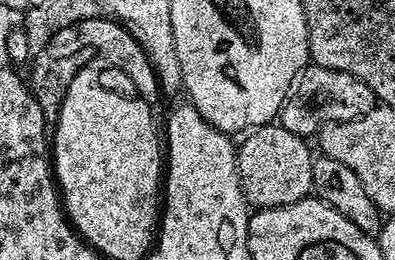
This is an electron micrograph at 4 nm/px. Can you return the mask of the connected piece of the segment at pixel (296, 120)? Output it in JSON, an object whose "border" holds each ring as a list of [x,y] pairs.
{"border":[[[308,63],[295,76],[295,82],[292,83],[283,106],[279,109],[277,121],[298,137],[307,139],[310,138],[310,133],[311,136],[318,134],[325,125],[357,119],[373,112],[376,108],[375,92],[369,87],[369,83],[361,83],[357,75]]]}

